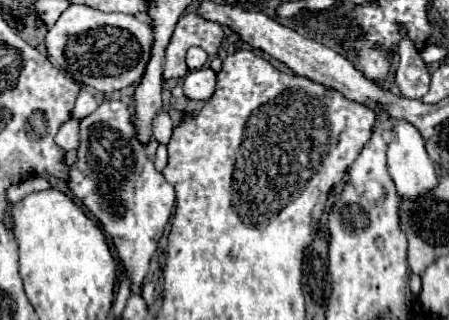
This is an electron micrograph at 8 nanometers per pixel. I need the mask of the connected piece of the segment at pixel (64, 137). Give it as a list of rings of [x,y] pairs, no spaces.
[[[70,118],[68,122],[64,122],[54,138],[56,146],[60,146],[62,150],[76,150],[78,146],[78,120]]]

